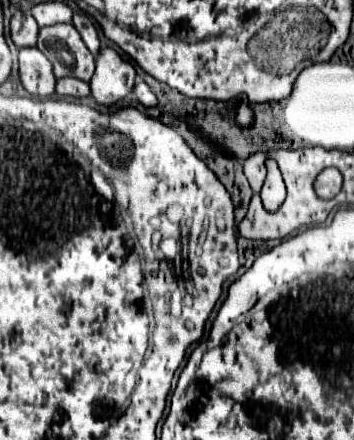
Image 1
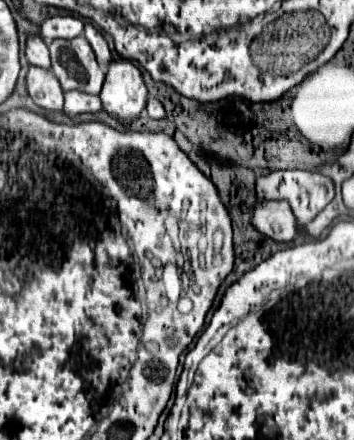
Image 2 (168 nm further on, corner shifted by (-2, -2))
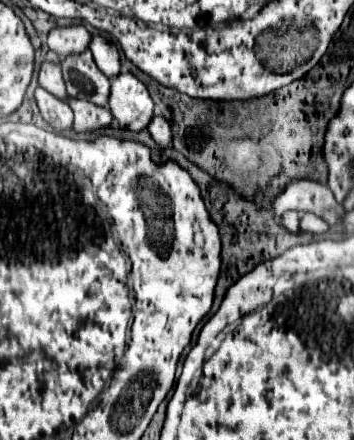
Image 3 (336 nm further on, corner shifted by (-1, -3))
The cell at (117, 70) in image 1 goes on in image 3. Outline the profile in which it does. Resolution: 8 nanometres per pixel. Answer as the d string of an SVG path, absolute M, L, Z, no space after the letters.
M119 73L111 83L109 109L119 127L141 131L153 117L153 99L135 75Z

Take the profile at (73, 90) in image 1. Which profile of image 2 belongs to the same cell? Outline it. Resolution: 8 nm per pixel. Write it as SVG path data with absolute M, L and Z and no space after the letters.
M66 92L64 94L66 102L64 102L64 114L68 114L70 118L84 114L84 112L100 112L102 110L102 102L100 98L94 98L92 94L82 94L82 92Z

